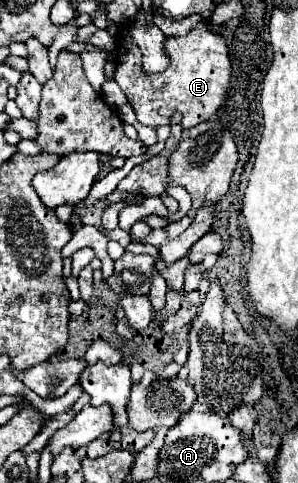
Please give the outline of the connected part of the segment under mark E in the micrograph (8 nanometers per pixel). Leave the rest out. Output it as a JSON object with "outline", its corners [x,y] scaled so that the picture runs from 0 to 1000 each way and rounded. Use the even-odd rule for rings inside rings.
{"outline":[[[668,46],[621,75],[567,75],[547,87],[547,108],[567,116],[567,137],[547,149],[493,153],[480,149],[473,104],[440,79],[440,54],[406,54],[386,75],[393,87],[393,145],[386,170],[419,190],[433,215],[453,228],[453,240],[473,257],[507,265],[570,259],[587,232],[614,240],[614,265],[648,265],[701,248],[755,207],[768,166],[775,166],[775,128],[755,83],[735,70],[715,70],[688,46]]]}

